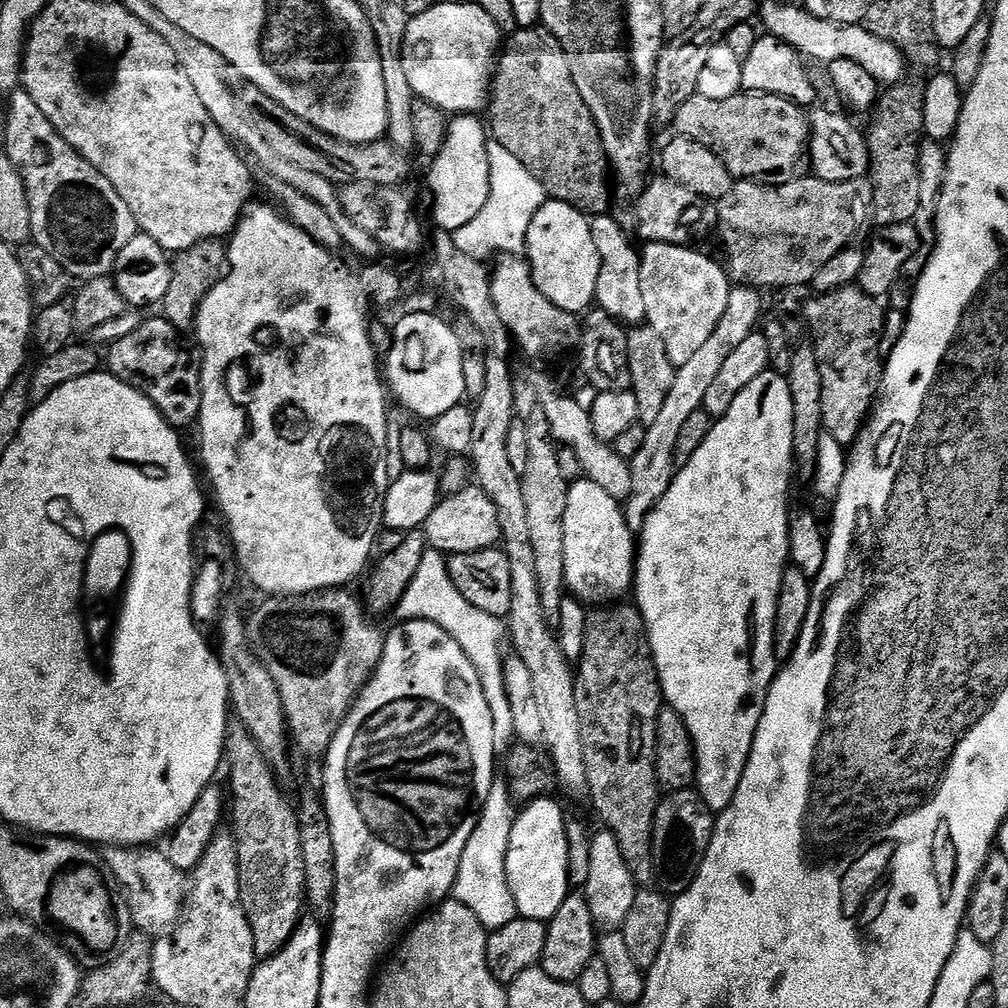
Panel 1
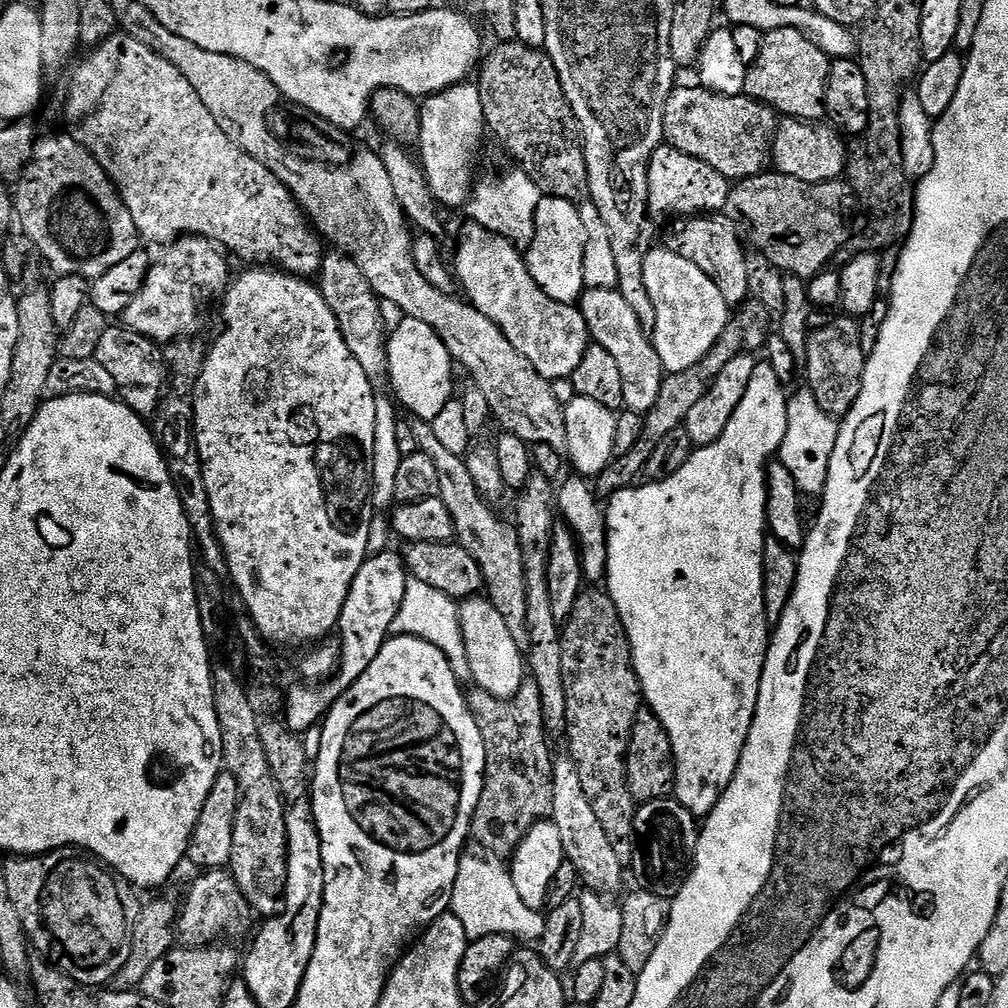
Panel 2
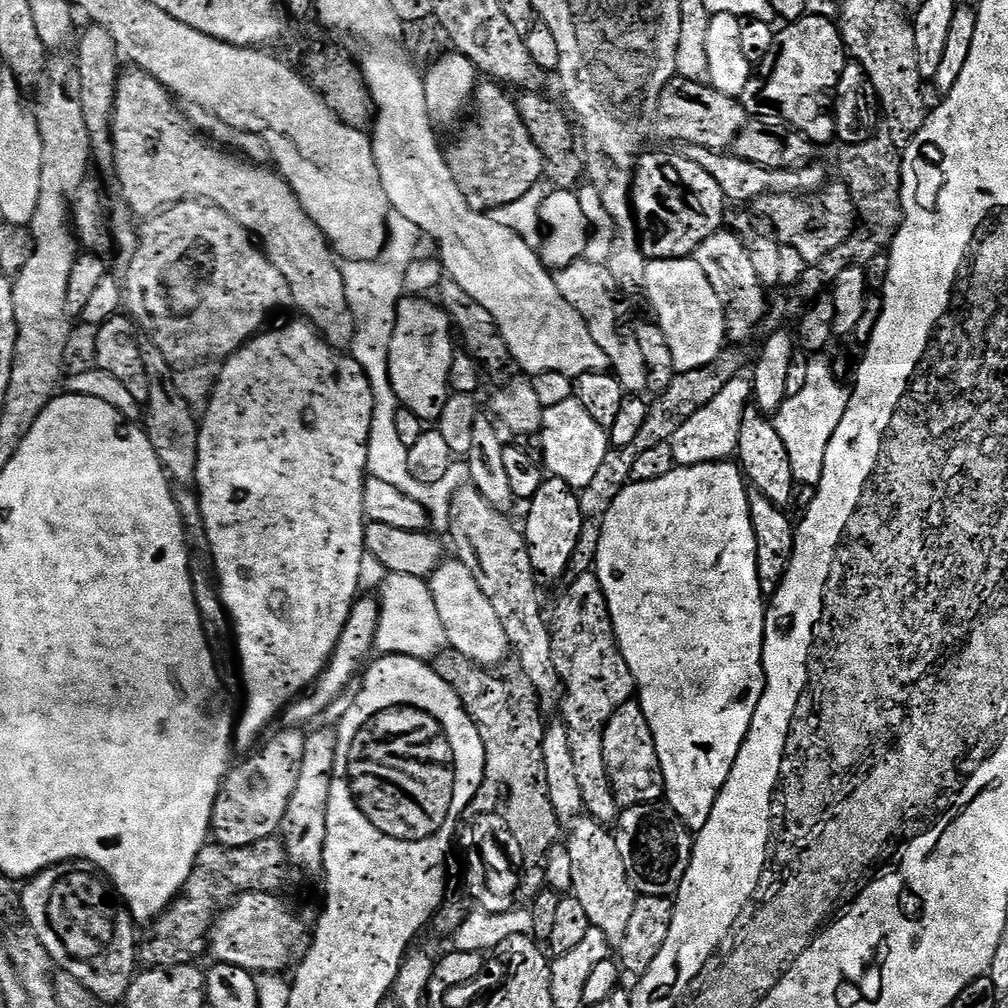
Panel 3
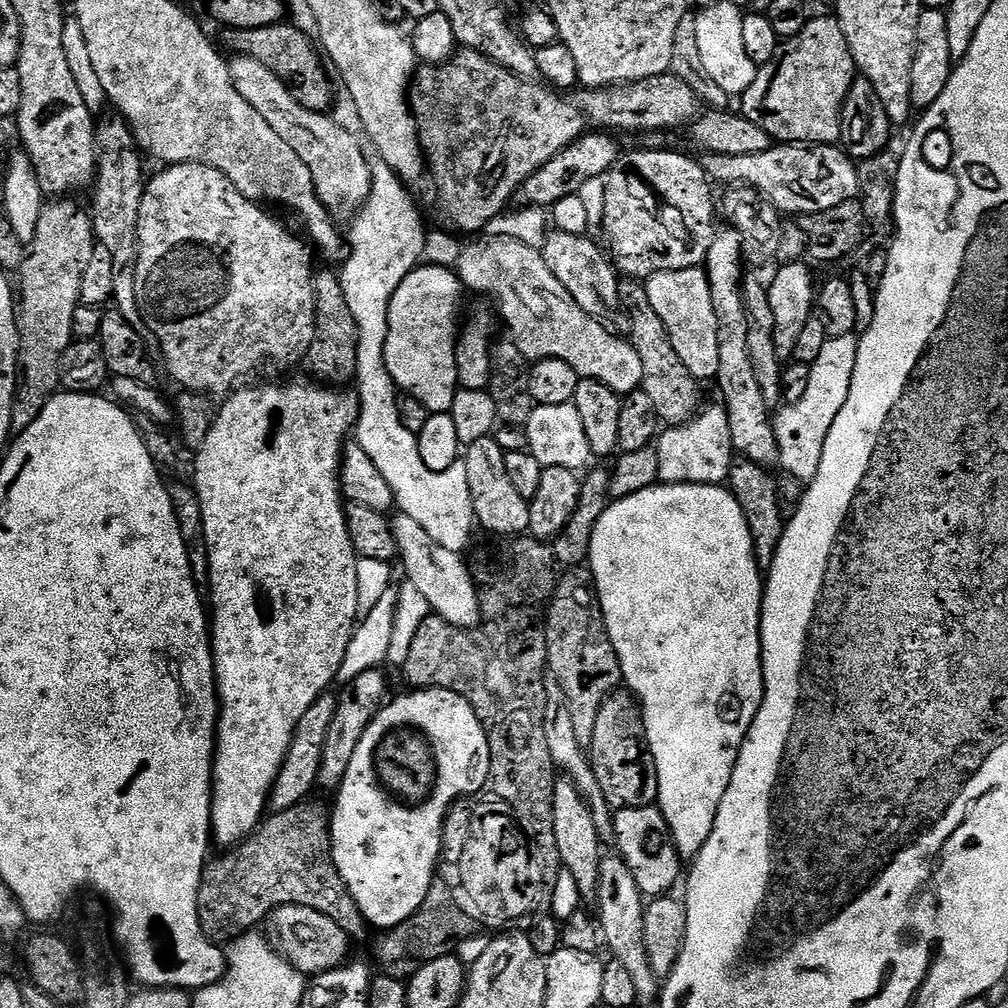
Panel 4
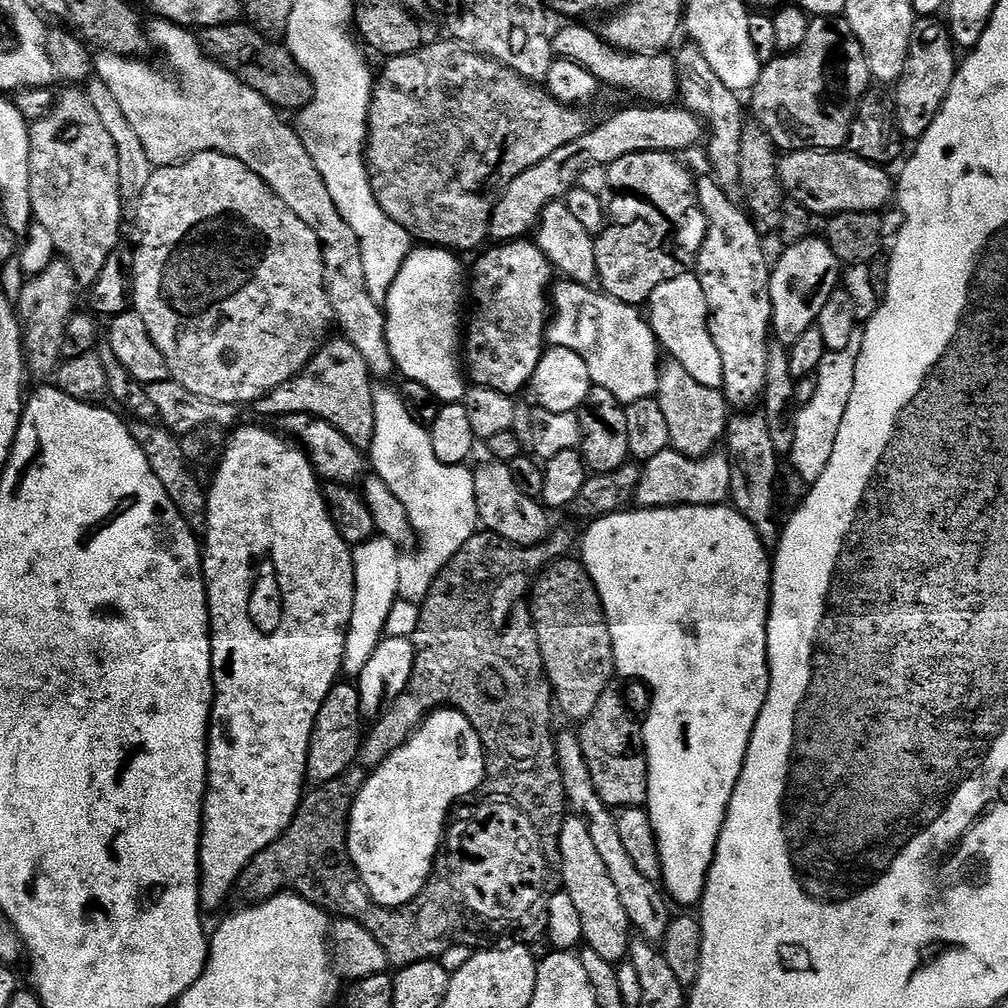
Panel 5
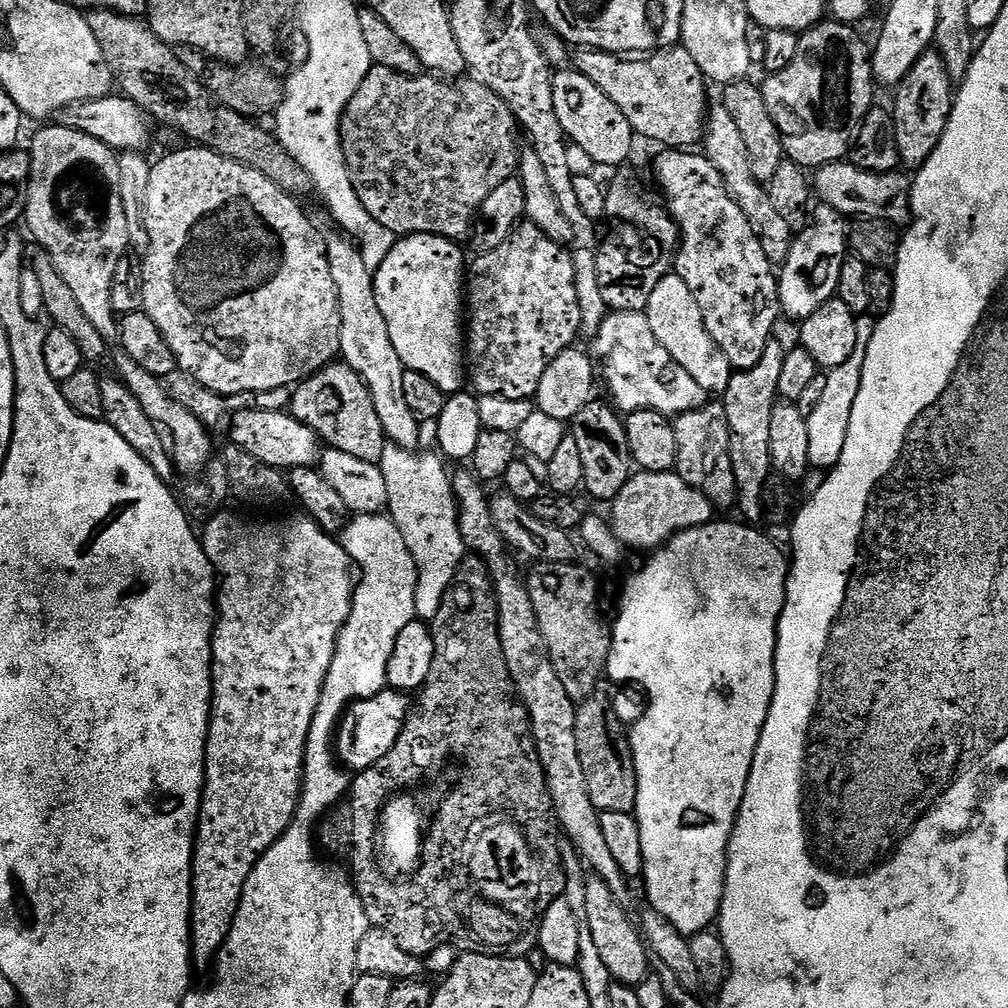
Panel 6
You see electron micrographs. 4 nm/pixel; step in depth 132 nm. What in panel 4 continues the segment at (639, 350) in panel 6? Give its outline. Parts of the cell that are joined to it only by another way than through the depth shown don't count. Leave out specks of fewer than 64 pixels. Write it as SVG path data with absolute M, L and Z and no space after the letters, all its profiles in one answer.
M484 239L477 244L463 245L458 265L460 283L465 289L473 288L476 292L485 292L496 299L508 328L512 331L510 340L516 344L529 362L537 362L544 359L562 359L574 368L580 378L585 380L597 380L610 390L621 394L637 391L643 385L642 358L638 350L633 346L631 339L615 336L604 324L596 321L593 313L582 310L578 302L574 302L572 295L554 278L550 266L546 266L543 251L531 248L531 243L512 239Z

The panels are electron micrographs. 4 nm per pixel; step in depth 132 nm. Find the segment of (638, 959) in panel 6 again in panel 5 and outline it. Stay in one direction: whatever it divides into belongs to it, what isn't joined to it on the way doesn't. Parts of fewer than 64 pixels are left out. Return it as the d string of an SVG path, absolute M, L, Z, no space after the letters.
M569 815L560 831L560 845L562 846L562 867L566 878L562 890L570 894L570 899L578 909L578 918L582 918L583 943L590 950L594 950L594 954L606 958L606 962L617 966L625 963L628 960L628 948L634 939L634 929L630 918L626 918L626 909L618 898L618 890L614 882L610 879L610 870L606 870L606 862L602 862L602 857L598 855L598 850L590 838L590 826L586 826L586 822L582 822L580 816Z

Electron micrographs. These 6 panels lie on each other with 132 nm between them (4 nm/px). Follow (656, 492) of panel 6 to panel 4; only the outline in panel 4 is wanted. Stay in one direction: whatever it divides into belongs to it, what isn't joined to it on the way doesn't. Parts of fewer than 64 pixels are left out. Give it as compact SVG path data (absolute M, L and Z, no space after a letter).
M723 406L707 408L685 424L665 427L659 433L654 444L658 454L659 483L723 485L727 481L734 463L730 418Z

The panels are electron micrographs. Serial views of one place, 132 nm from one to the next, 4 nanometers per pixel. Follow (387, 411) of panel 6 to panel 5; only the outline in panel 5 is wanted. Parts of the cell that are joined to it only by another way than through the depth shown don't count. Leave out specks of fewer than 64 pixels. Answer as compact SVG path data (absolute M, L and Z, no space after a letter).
M153 19L151 23L152 25L148 24L146 28L149 41L164 51L173 77L143 64L145 61L140 58L115 56L114 53L101 51L94 60L95 75L102 82L106 82L110 94L114 94L118 106L122 106L122 114L126 114L126 122L134 126L134 134L138 134L138 142L142 142L146 158L150 158L153 166L161 168L179 164L199 152L221 152L230 158L238 158L238 162L247 166L274 195L282 198L287 208L294 210L294 214L298 214L298 218L306 222L306 226L320 243L324 263L324 285L328 288L330 302L333 304L335 323L338 328L340 324L341 330L344 331L341 332L343 339L349 340L358 350L358 354L362 354L373 377L393 375L396 372L396 363L392 361L388 340L384 337L384 314L366 290L366 273L362 270L362 252L358 246L358 238L354 238L354 230L350 230L342 214L338 214L338 206L334 206L334 198L330 198L326 182L322 182L306 146L300 141L299 131L293 125L291 128L280 117L283 115L273 108L266 98L262 98L262 94L250 90L250 86L230 74L230 70L226 70L215 60L208 59L200 48L195 31L180 28L169 20Z

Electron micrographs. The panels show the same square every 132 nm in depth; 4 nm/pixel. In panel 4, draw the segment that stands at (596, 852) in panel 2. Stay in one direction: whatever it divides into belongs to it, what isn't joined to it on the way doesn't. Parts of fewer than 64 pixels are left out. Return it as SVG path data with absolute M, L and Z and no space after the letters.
M618 854L612 856L605 855L600 862L600 884L596 888L595 899L600 900L600 916L598 912L598 923L602 933L603 943L608 944L608 948L612 951L611 955L622 962L622 966L626 966L626 970L630 970L630 975L634 978L634 990L636 991L637 1001L641 1005L657 1003L661 981L656 975L656 971L650 966L650 958L646 954L646 938L644 937L644 909L646 907L645 897L640 891L638 882L634 882L634 874L630 874L630 870L626 866L626 862Z

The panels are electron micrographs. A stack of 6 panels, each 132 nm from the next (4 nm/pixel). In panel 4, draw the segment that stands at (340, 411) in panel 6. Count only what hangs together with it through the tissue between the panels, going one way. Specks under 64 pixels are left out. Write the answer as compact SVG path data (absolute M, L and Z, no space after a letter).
M317 271L316 282L316 337L306 357L306 365L317 381L328 386L344 386L356 379L358 362L358 322L350 314L346 294L342 290L342 279L332 272Z

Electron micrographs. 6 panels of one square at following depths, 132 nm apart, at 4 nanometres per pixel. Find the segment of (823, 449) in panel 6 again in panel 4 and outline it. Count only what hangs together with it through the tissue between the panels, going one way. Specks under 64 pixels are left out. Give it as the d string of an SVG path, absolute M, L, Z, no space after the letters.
M852 334L829 338L826 346L822 346L822 354L818 354L816 361L810 365L806 394L798 402L785 403L777 416L775 413L776 441L780 447L779 467L794 474L794 478L810 482L818 474L818 466L822 466L822 450L826 446L830 426L834 426L834 418L838 418L850 394L859 345L859 339Z

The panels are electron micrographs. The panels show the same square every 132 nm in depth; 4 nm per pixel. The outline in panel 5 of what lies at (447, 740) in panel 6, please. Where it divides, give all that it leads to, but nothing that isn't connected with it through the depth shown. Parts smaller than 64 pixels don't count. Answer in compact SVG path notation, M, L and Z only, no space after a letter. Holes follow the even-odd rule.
M478 530L466 542L466 546L462 546L462 550L458 550L458 554L454 554L454 558L447 566L436 576L436 581L430 586L428 597L424 599L424 603L419 605L420 617L418 618L417 630L410 637L412 645L416 648L416 657L414 658L414 674L410 678L410 682L406 686L406 690L402 690L402 694L398 694L398 698L386 711L384 711L380 719L371 725L372 733L367 733L366 739L361 743L358 762L349 766L341 776L334 778L334 782L326 782L319 786L313 787L311 791L301 800L298 810L294 814L294 818L290 822L290 826L280 839L276 840L267 848L262 850L262 854L255 856L250 863L248 869L240 875L238 885L239 891L244 891L249 896L249 901L259 902L269 900L271 896L281 895L285 889L291 890L295 895L301 896L314 906L327 909L329 913L335 914L337 917L353 920L358 922L366 930L370 930L370 934L374 934L374 938L378 942L378 946L382 946L382 950L386 950L389 965L395 966L397 969L410 966L414 962L422 962L423 960L431 960L433 958L443 957L446 950L450 950L454 946L466 946L473 950L487 950L490 948L499 948L515 932L524 932L527 928L535 926L536 922L543 919L543 908L547 905L547 901L561 889L566 882L562 867L562 846L560 845L560 831L566 819L566 801L564 799L564 783L562 782L562 774L560 767L556 761L556 742L554 739L554 731L552 732L552 712L554 713L554 693L552 685L548 682L548 675L544 672L544 663L542 662L542 654L540 647L532 642L532 652L524 652L524 642L520 643L517 648L480 648L480 630L502 630L500 628L482 628L484 622L482 614L496 614L497 608L494 604L482 604L480 600L498 600L498 598L484 598L484 596L501 596L507 594L511 588L527 589L530 584L530 578L535 577L549 563L550 555L544 546L539 547L520 547L511 544L506 538L500 537L496 533L485 530ZM442 708L452 708L470 722L470 726L474 726L474 730L480 735L480 740L484 744L484 759L486 761L486 771L484 774L484 782L478 793L478 804L474 810L474 818L479 826L474 826L470 830L470 836L467 838L464 854L460 858L460 862L456 863L454 868L448 873L433 874L428 877L424 888L416 896L416 899L410 904L398 909L381 908L380 905L372 903L372 897L365 890L364 885L360 882L360 877L356 874L356 869L352 867L352 859L348 853L348 817L352 815L352 801L356 799L356 795L362 790L362 786L367 782L369 775L380 767L380 763L386 759L394 750L398 750L404 744L408 743L408 739L412 737L412 733L432 715L433 712Z

